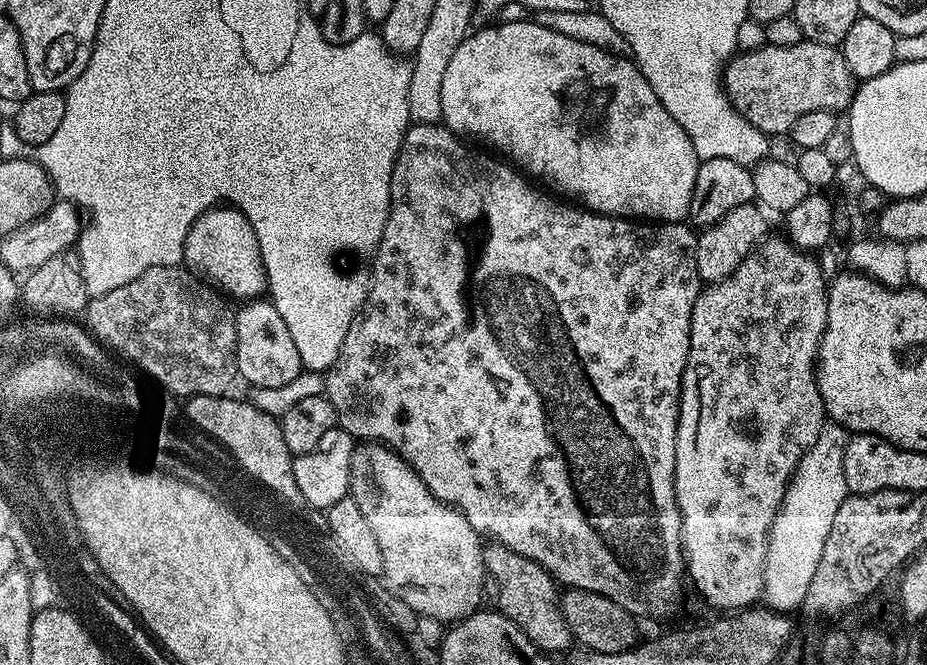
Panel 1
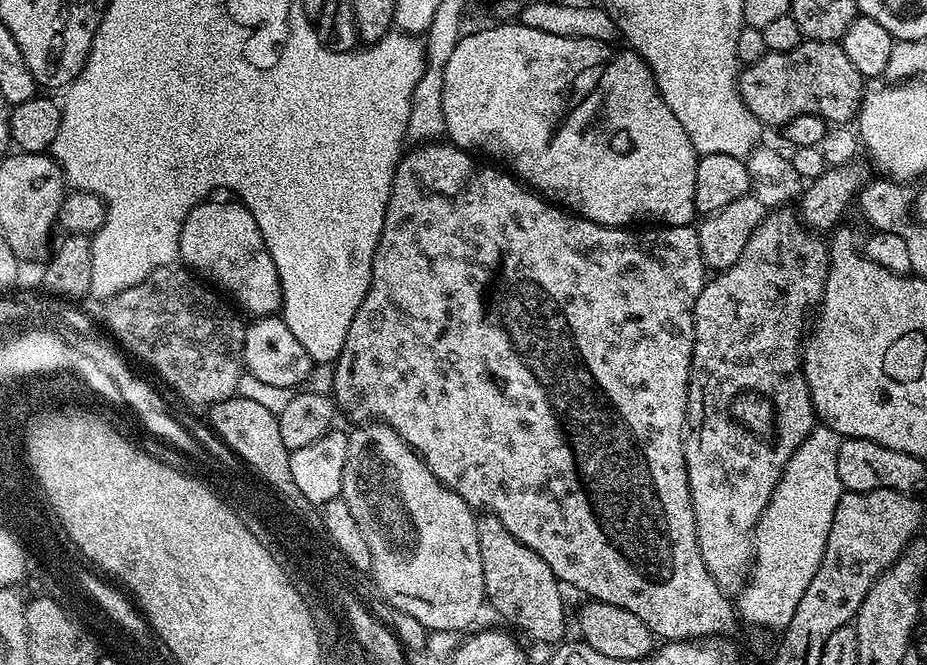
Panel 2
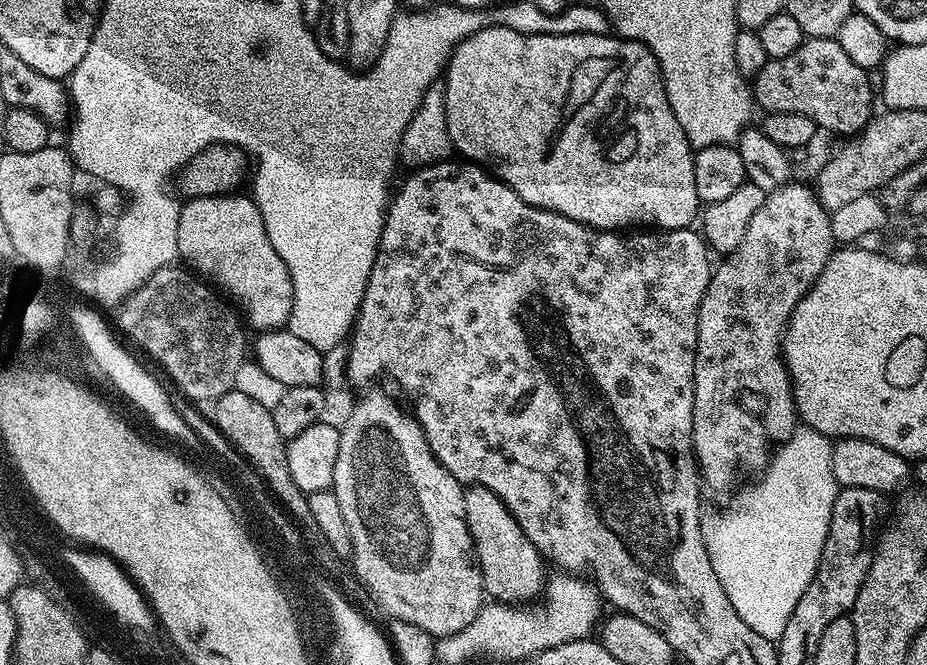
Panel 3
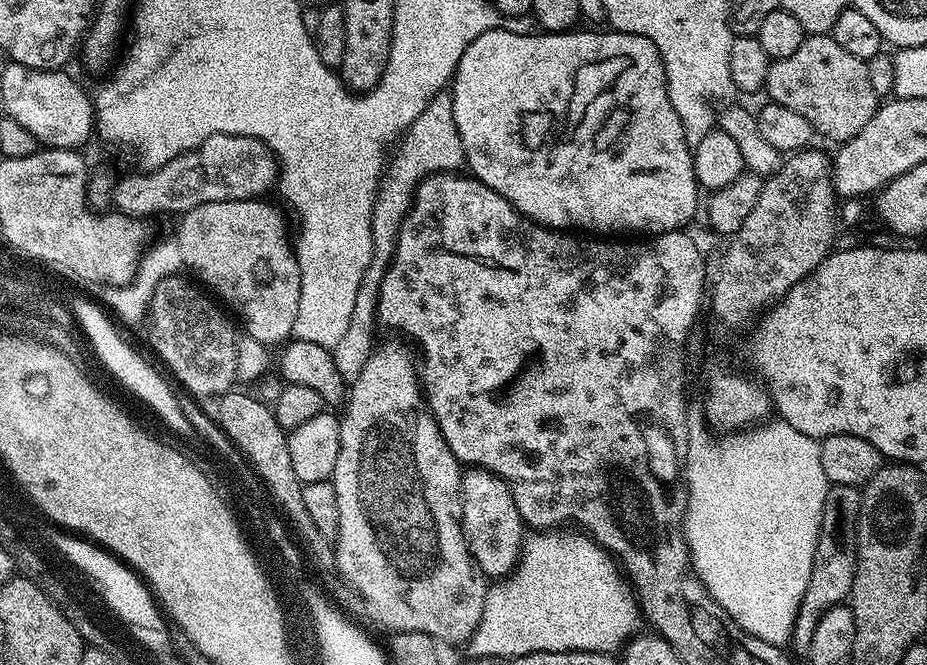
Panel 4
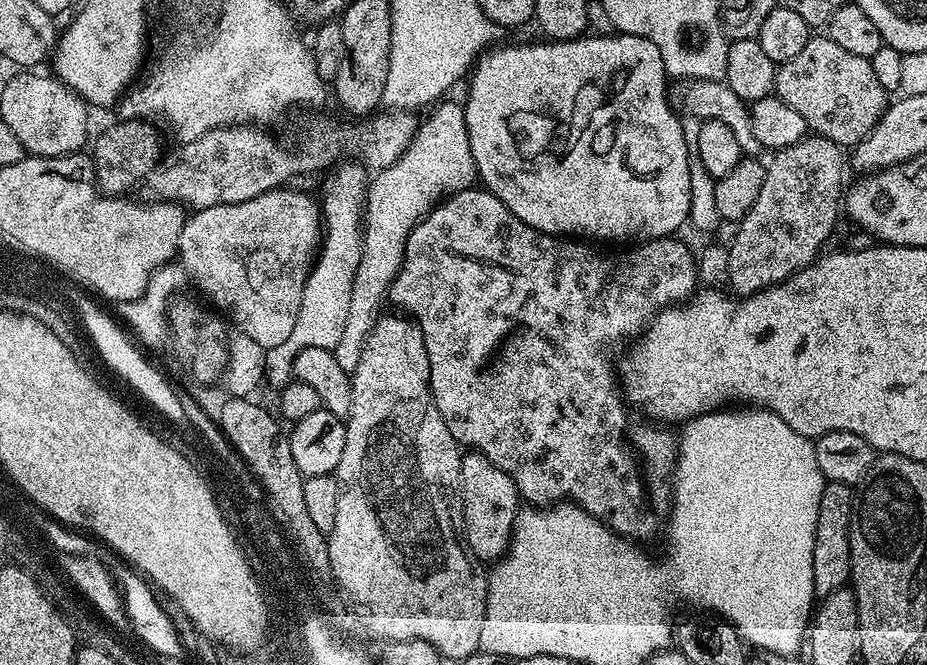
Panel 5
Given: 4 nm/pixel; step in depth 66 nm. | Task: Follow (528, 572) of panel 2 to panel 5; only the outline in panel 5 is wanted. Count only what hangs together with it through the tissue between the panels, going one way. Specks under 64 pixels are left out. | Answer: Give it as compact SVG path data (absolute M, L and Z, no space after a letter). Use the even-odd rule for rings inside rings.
M468 450L460 458L458 503L462 509L462 539L469 553L477 561L499 560L508 550L512 540L512 526L522 504L516 484L501 468L496 468L490 458L475 450Z

